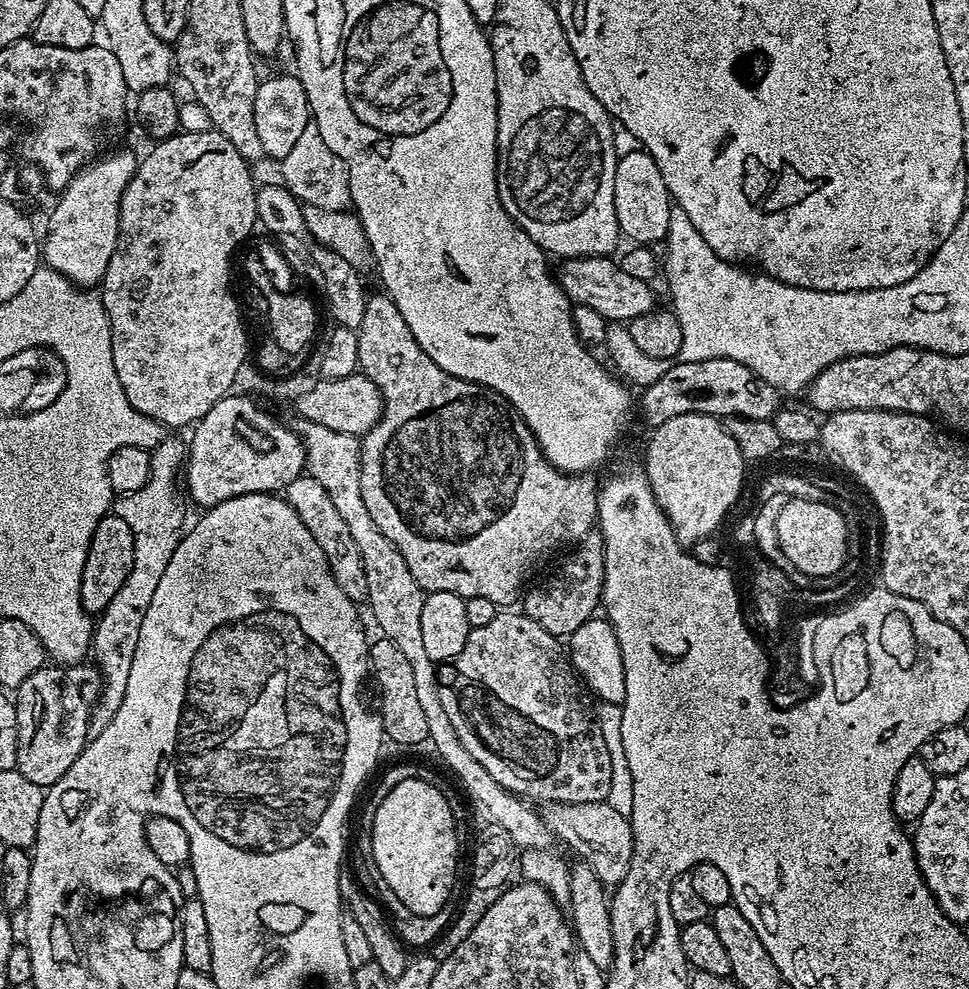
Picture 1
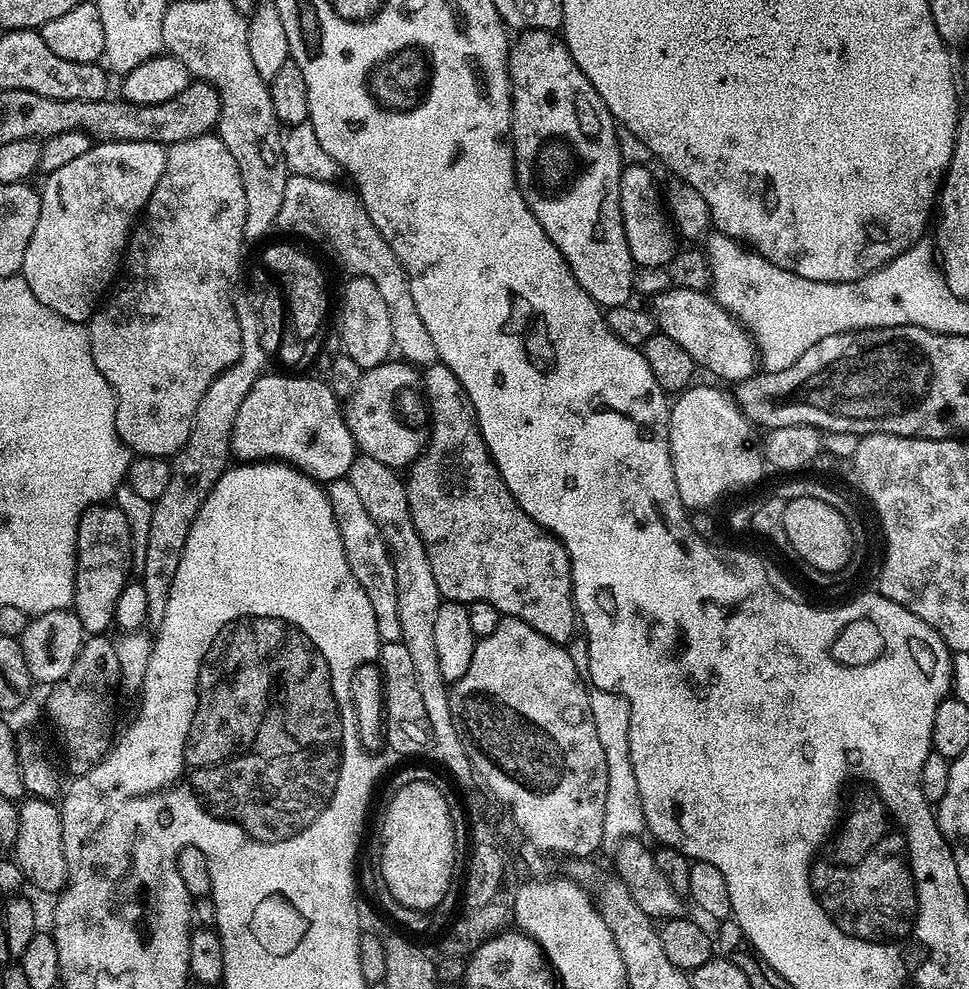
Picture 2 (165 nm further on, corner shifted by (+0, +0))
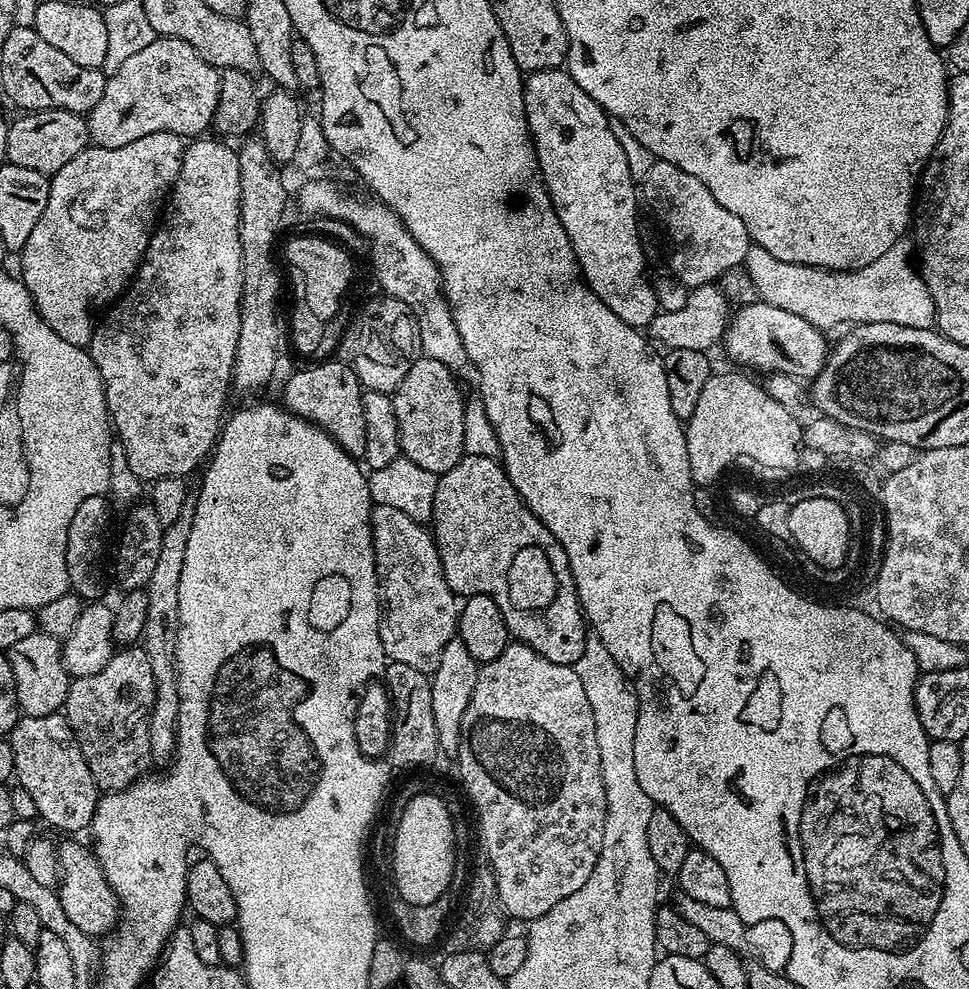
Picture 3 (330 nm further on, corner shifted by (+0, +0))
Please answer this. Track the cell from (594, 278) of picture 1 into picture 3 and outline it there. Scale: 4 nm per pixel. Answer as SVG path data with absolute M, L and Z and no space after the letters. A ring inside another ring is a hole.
M763 302L755 303L737 312L735 309L731 313L728 327L724 329L722 349L736 363L733 365L745 369L757 368L763 374L781 372L797 378L811 378L819 374L830 351L830 340L824 337L827 335L806 322L806 318L790 314L790 310L782 310Z

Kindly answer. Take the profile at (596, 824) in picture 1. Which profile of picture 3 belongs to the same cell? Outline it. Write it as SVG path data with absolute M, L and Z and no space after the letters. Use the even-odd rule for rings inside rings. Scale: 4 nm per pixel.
M683 894L677 897L677 900L674 900L674 907L683 914L686 922L698 926L698 930L706 934L709 942L730 946L730 950L739 952L741 956L751 958L762 966L766 966L766 970L784 972L787 969L790 954L794 950L794 938L790 938L790 930L786 927L786 922L778 922L778 918L766 918L762 922L744 924L733 908L705 906L702 902L694 902L694 898Z

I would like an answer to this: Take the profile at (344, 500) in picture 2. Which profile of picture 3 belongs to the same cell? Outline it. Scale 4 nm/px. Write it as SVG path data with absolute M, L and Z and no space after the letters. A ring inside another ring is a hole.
M375 505L372 510L372 545L376 555L376 578L382 619L380 637L385 657L391 662L402 662L402 666L414 666L414 670L428 674L435 668L446 642L457 635L458 597L450 590L442 574L442 562L436 549L435 539L425 525L420 524L410 514L402 514L395 506Z

